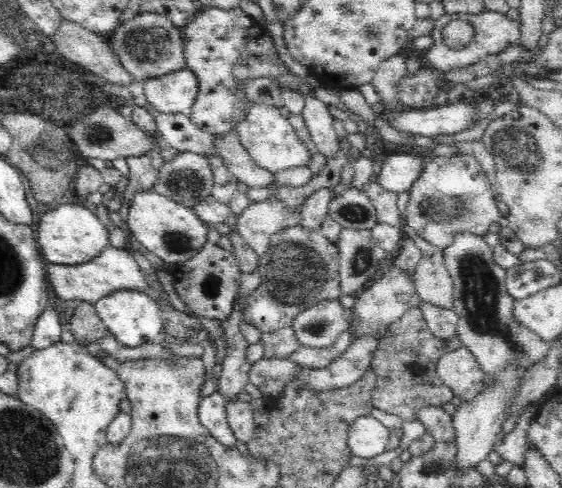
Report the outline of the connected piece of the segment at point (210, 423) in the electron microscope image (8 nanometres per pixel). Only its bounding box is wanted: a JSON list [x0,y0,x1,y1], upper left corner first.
[198,392,237,449]

